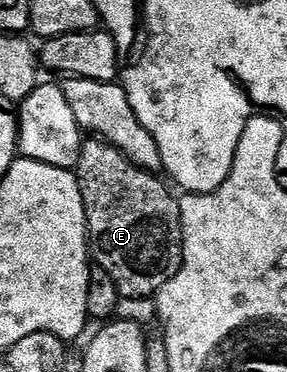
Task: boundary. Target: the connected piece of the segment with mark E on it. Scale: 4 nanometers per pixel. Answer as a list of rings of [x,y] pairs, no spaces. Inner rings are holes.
[[[97,137],[87,138],[81,144],[76,176],[80,193],[83,194],[89,254],[93,262],[102,266],[112,277],[123,300],[157,296],[158,290],[172,277],[176,277],[182,267],[182,214],[176,195],[158,180],[159,176],[155,172],[132,165],[132,161],[128,161],[120,149]]]

